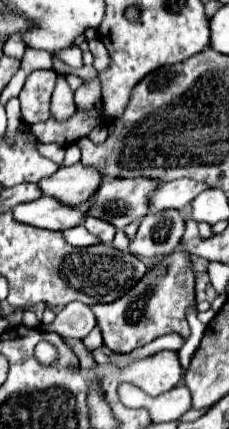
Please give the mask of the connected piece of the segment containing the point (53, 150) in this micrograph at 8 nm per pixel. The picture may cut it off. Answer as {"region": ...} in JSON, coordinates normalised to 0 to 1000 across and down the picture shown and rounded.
{"region":[[[166,331],[166,354],[201,368],[218,368],[227,378],[245,378],[253,387],[271,387],[271,373],[279,373],[279,340],[262,336],[183,336]]]}

